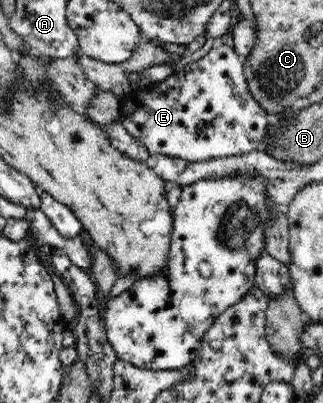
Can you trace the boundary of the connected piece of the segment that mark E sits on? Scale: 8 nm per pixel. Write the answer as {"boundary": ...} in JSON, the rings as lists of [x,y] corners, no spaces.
{"boundary":[[[224,40],[216,44],[204,57],[174,73],[167,80],[153,84],[149,89],[128,94],[120,102],[119,123],[132,136],[142,140],[150,154],[158,153],[196,162],[249,153],[261,148],[271,117],[250,95],[242,56],[234,50],[232,44]]]}

